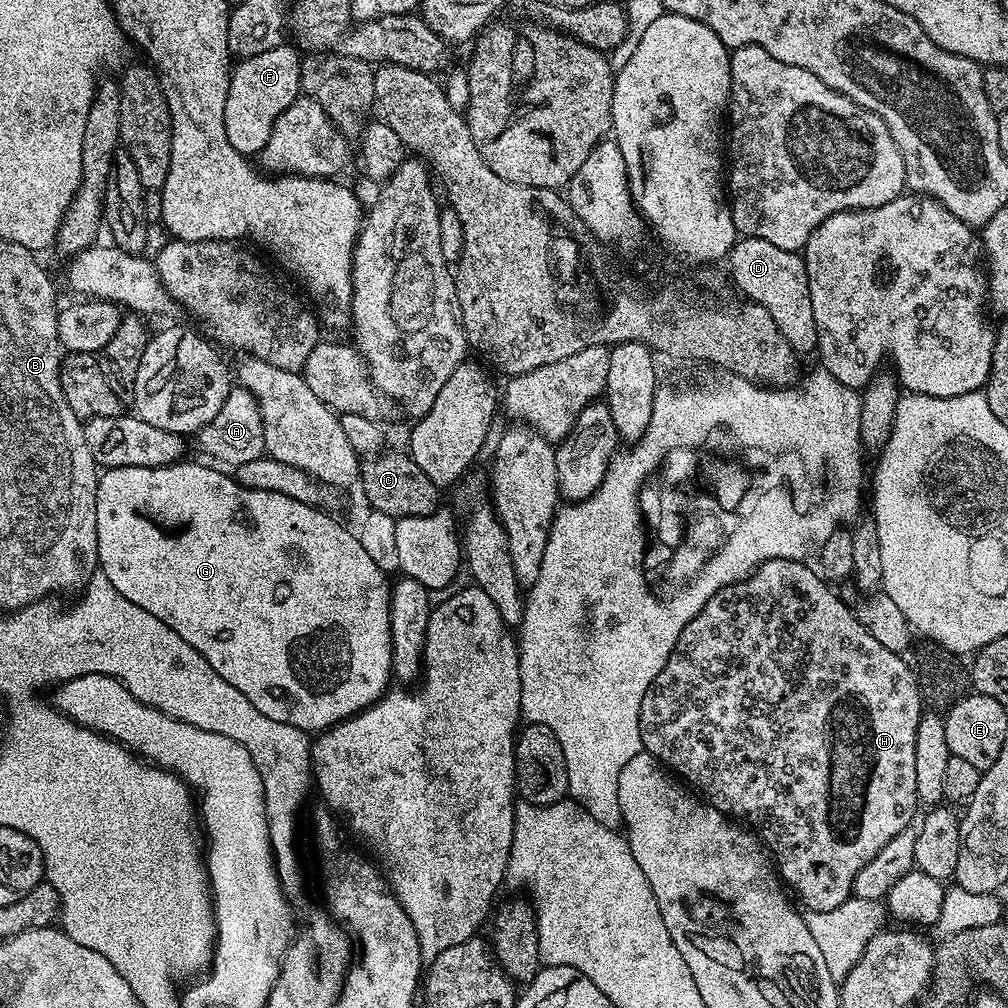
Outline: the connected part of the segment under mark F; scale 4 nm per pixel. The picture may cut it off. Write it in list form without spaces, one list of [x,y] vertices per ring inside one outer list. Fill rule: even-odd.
[[[283,42],[274,50],[254,54],[254,58],[246,58],[233,67],[225,100],[224,122],[230,146],[243,156],[255,157],[266,146],[278,114],[282,114],[282,110],[301,95],[301,59],[301,53],[291,43]]]

